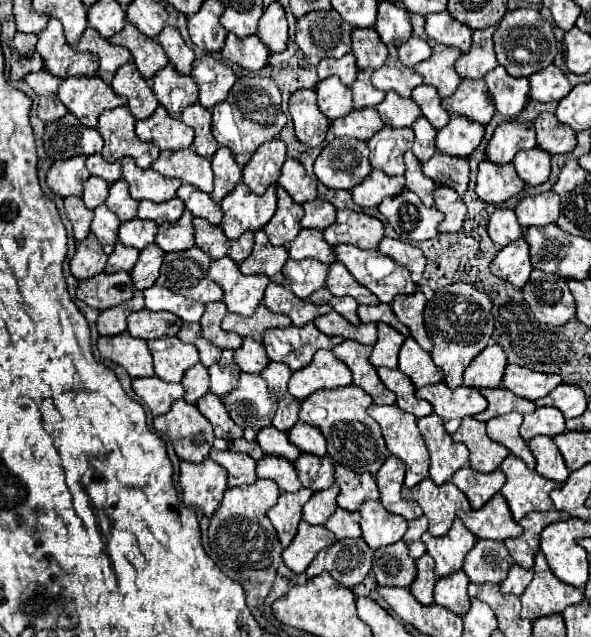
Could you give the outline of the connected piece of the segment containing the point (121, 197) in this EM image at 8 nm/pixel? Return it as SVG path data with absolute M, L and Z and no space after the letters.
M123 178L111 184L111 188L109 188L109 198L107 198L105 204L109 206L111 212L117 214L117 218L119 218L121 222L127 222L127 220L131 220L131 218L137 216L137 206L139 206L139 202L129 196L129 186L127 186L127 182L125 182Z

